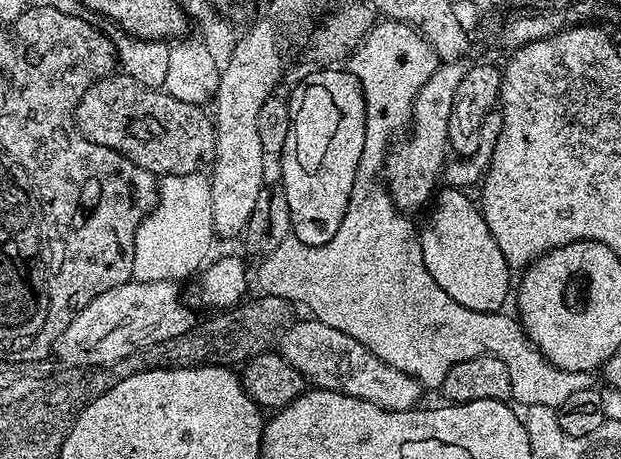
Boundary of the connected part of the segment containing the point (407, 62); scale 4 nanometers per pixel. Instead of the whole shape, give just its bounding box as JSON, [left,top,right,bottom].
[257,20,594,407]

